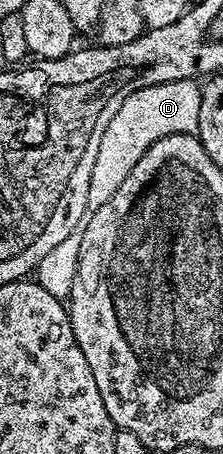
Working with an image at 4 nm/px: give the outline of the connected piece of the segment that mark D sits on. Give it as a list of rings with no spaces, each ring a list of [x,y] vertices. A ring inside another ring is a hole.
[[[198,79],[145,86],[129,94],[121,110],[113,114],[113,122],[105,126],[105,138],[101,138],[101,150],[97,150],[97,166],[93,166],[93,178],[89,182],[90,207],[96,209],[105,206],[129,178],[140,158],[158,140],[182,132],[198,133],[202,97],[203,89]]]

